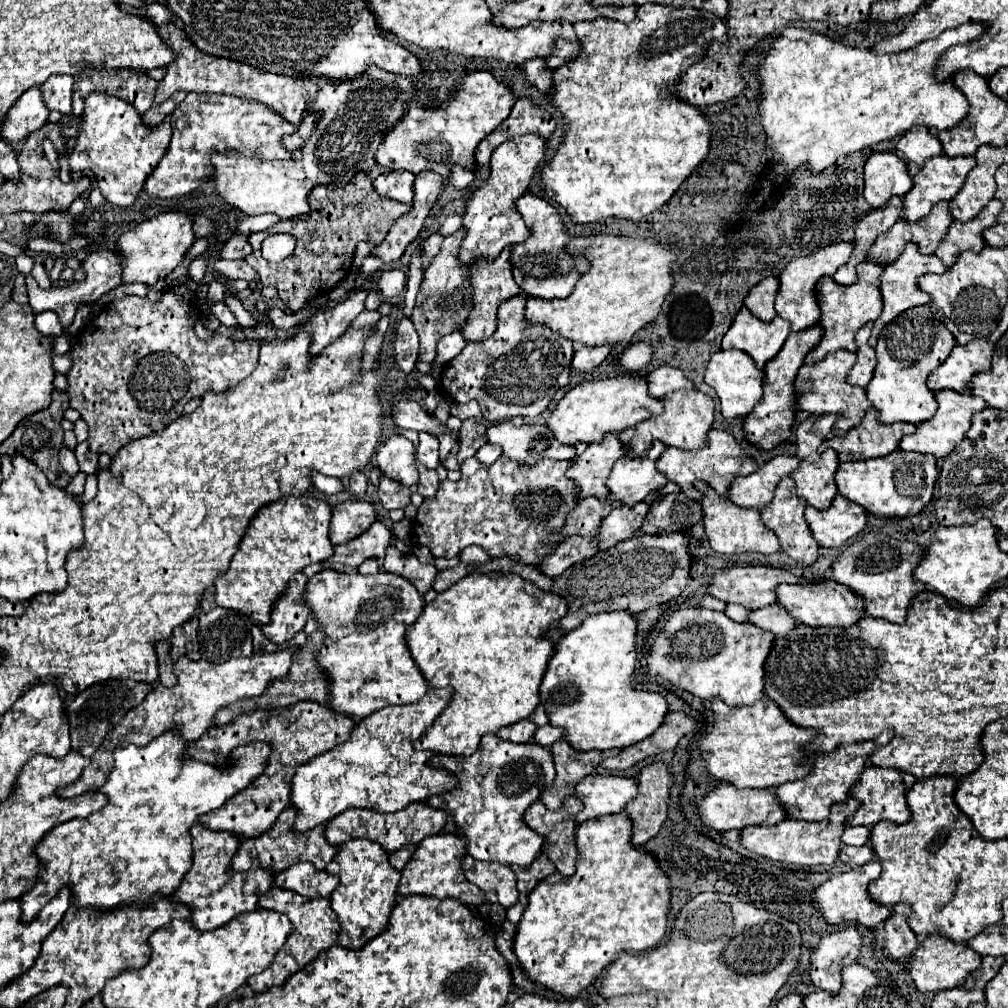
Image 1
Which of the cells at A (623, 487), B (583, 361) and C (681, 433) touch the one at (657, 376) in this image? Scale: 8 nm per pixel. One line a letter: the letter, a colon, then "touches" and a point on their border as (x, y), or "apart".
A: apart
B: apart
C: touches (676, 389)

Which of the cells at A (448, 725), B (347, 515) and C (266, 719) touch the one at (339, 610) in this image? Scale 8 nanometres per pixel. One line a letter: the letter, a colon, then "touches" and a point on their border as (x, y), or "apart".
A: touches (410, 652)
B: apart
C: touches (341, 713)

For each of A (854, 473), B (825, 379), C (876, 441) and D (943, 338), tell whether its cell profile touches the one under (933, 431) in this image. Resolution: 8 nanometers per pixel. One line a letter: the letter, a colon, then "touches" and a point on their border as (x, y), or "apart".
A: touches (919, 452)
B: apart
C: touches (905, 435)
D: touches (934, 414)

